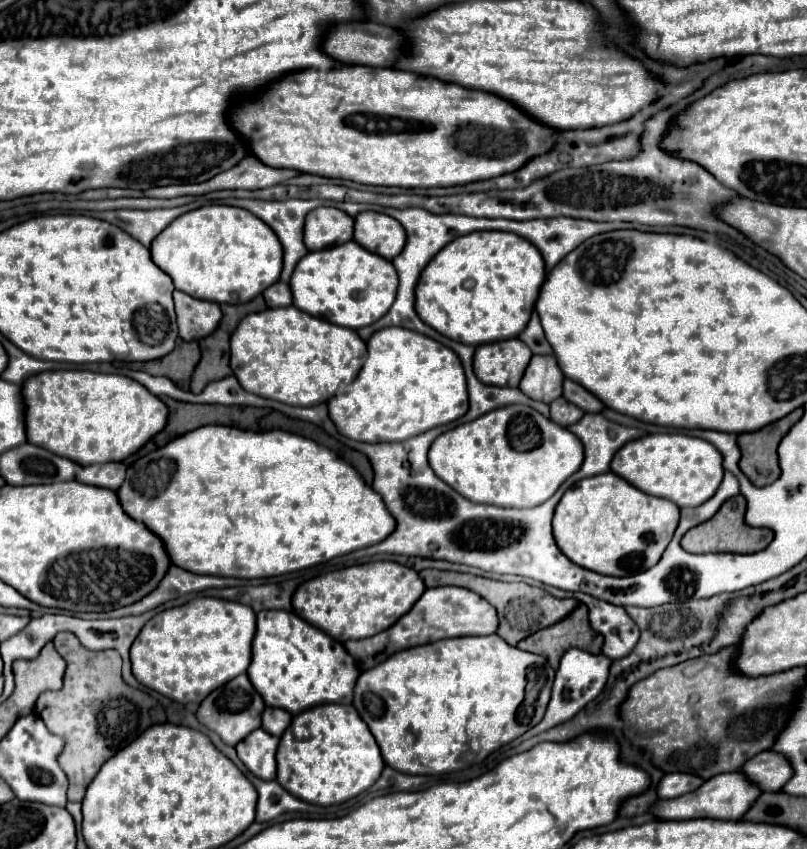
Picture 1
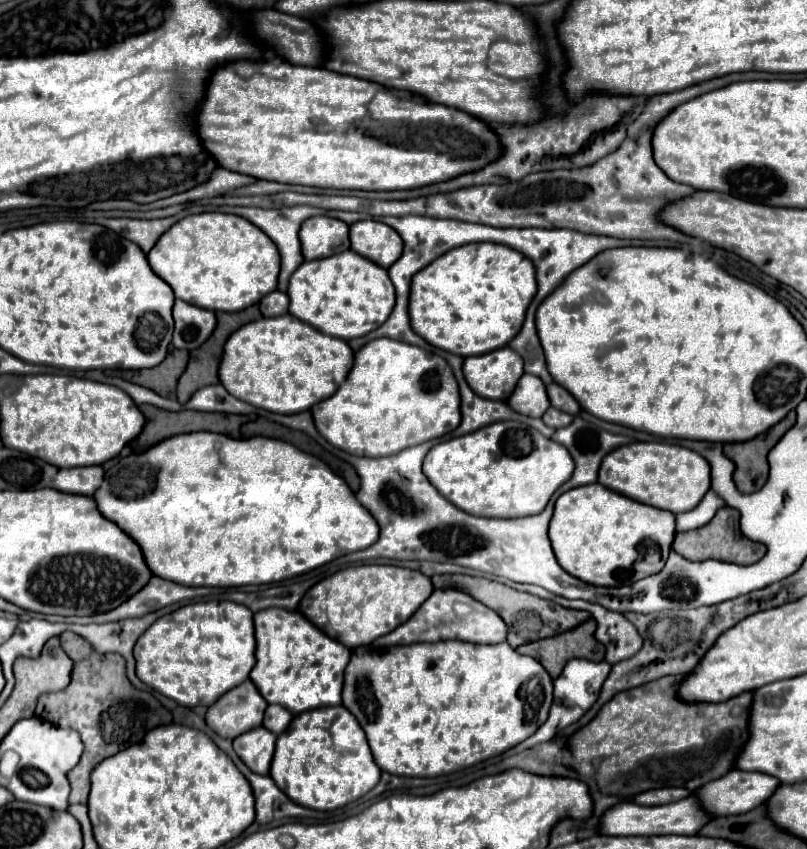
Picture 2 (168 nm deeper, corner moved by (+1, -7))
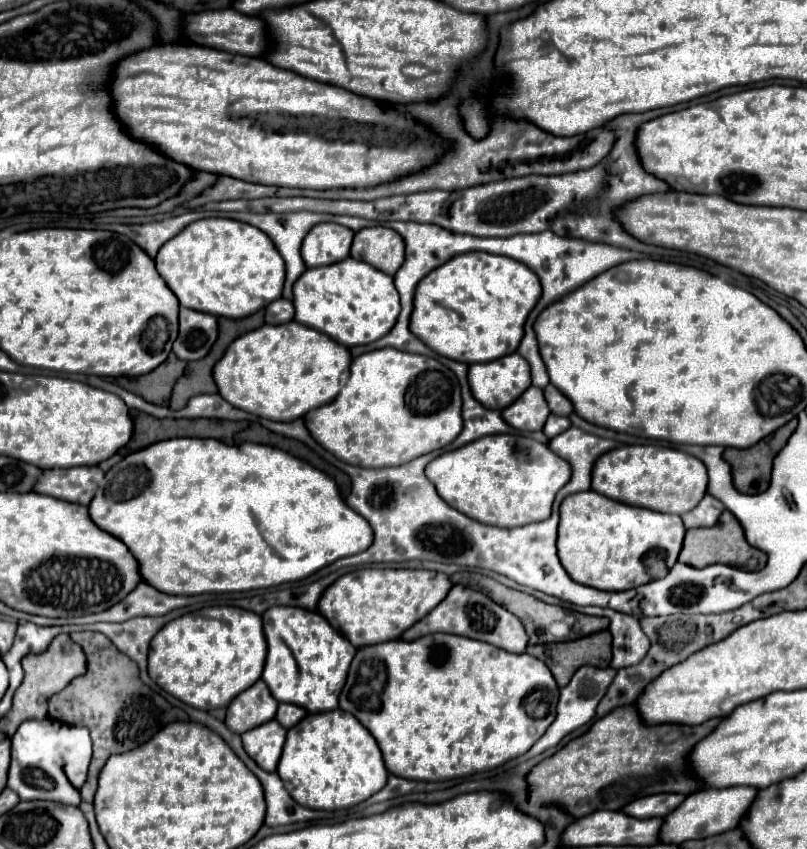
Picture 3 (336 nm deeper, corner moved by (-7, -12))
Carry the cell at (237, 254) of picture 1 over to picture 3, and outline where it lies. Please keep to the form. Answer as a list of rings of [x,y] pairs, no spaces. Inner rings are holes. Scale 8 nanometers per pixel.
[[[200,219],[160,247],[156,271],[182,307],[242,319],[282,297],[284,259],[260,229],[234,219]]]

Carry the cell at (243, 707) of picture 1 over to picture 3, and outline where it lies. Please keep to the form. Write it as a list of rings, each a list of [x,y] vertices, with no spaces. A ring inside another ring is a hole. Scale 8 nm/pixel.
[[[258,679],[250,689],[240,693],[228,707],[226,725],[234,733],[244,733],[276,717],[278,701],[272,697],[268,685]]]

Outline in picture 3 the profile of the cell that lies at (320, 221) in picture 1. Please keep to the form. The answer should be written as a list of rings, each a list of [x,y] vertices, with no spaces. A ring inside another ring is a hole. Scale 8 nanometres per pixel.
[[[318,223],[304,237],[304,245],[300,249],[306,267],[332,265],[350,255],[354,233],[348,227],[336,223]]]

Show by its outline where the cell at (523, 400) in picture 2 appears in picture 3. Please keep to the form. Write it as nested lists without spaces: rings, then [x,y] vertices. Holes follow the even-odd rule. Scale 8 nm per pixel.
[[[530,387],[510,407],[502,409],[504,421],[518,431],[540,431],[550,415],[544,401],[544,393],[538,387]]]

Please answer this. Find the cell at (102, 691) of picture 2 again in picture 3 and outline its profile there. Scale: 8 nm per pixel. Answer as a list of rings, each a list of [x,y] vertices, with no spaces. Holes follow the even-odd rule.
[[[94,631],[70,633],[70,637],[84,649],[88,669],[84,675],[76,677],[68,687],[64,687],[60,693],[56,693],[50,699],[48,715],[66,725],[80,725],[90,729],[90,737],[94,743],[94,759],[88,769],[88,779],[80,787],[80,795],[82,795],[82,801],[92,803],[96,793],[98,773],[104,767],[106,759],[112,753],[124,753],[128,749],[134,749],[146,743],[152,737],[152,731],[156,733],[168,721],[172,721],[172,719],[166,719],[172,705],[162,695],[158,695],[156,691],[152,691],[148,685],[140,681],[138,665],[132,659],[128,659],[124,653],[120,653],[116,645],[108,641],[108,637]]]

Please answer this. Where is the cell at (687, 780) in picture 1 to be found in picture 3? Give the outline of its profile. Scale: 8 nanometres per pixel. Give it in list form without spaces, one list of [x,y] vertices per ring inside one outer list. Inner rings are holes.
[[[662,793],[662,795],[652,795],[652,797],[640,797],[632,803],[628,803],[622,813],[628,813],[630,817],[666,817],[672,809],[676,809],[684,801],[684,795],[676,793]]]

